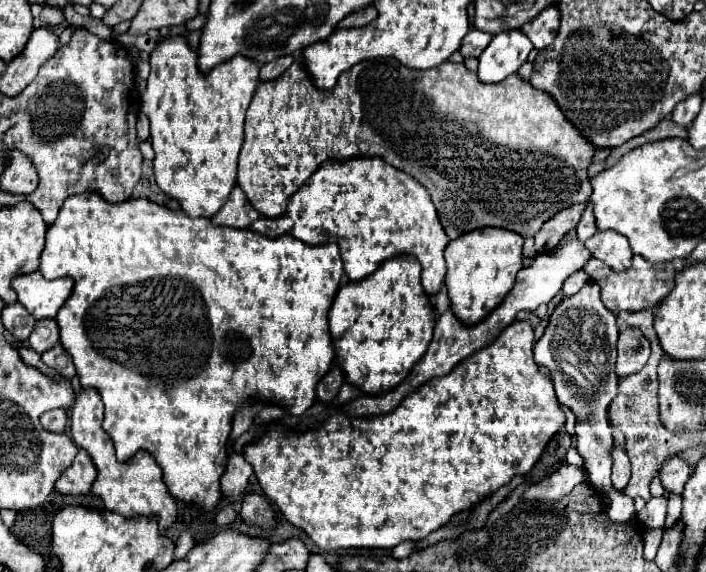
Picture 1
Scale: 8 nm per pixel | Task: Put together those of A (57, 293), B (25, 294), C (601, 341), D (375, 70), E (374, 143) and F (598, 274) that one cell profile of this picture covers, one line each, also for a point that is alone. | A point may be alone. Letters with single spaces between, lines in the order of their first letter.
A B
C
D E
F

